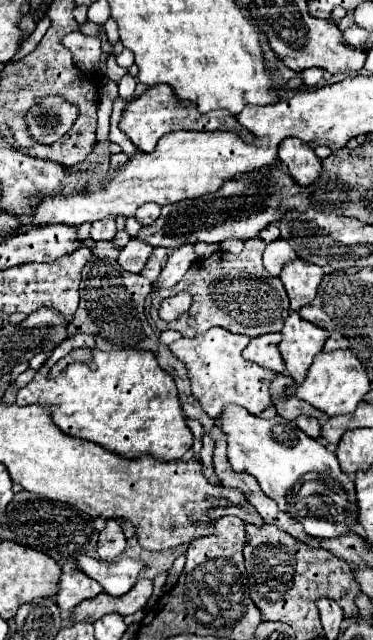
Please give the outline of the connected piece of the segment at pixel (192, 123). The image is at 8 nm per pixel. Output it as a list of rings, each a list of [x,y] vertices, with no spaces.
[[[156,85],[146,89],[140,97],[132,99],[128,107],[124,109],[120,129],[128,135],[128,139],[144,153],[154,151],[158,139],[170,131],[234,131],[238,137],[242,137],[246,143],[254,141],[254,135],[246,131],[242,125],[238,125],[236,117],[230,115],[228,111],[212,111],[212,113],[198,113],[196,105],[190,105],[190,101],[182,101],[180,97],[174,99],[174,89],[170,85]]]

